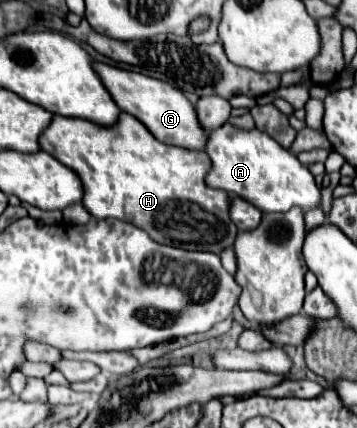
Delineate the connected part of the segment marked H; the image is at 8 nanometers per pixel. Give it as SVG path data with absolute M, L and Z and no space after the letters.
M127 112L119 114L119 122L115 122L111 130L103 130L103 126L83 122L81 118L53 116L53 122L49 122L47 130L41 134L41 150L47 150L63 166L77 172L83 184L81 202L99 220L117 218L131 222L145 230L155 242L183 250L207 250L219 254L235 242L237 226L229 218L229 194L205 184L205 174L211 168L209 156L203 150L183 150L159 142L135 116Z

